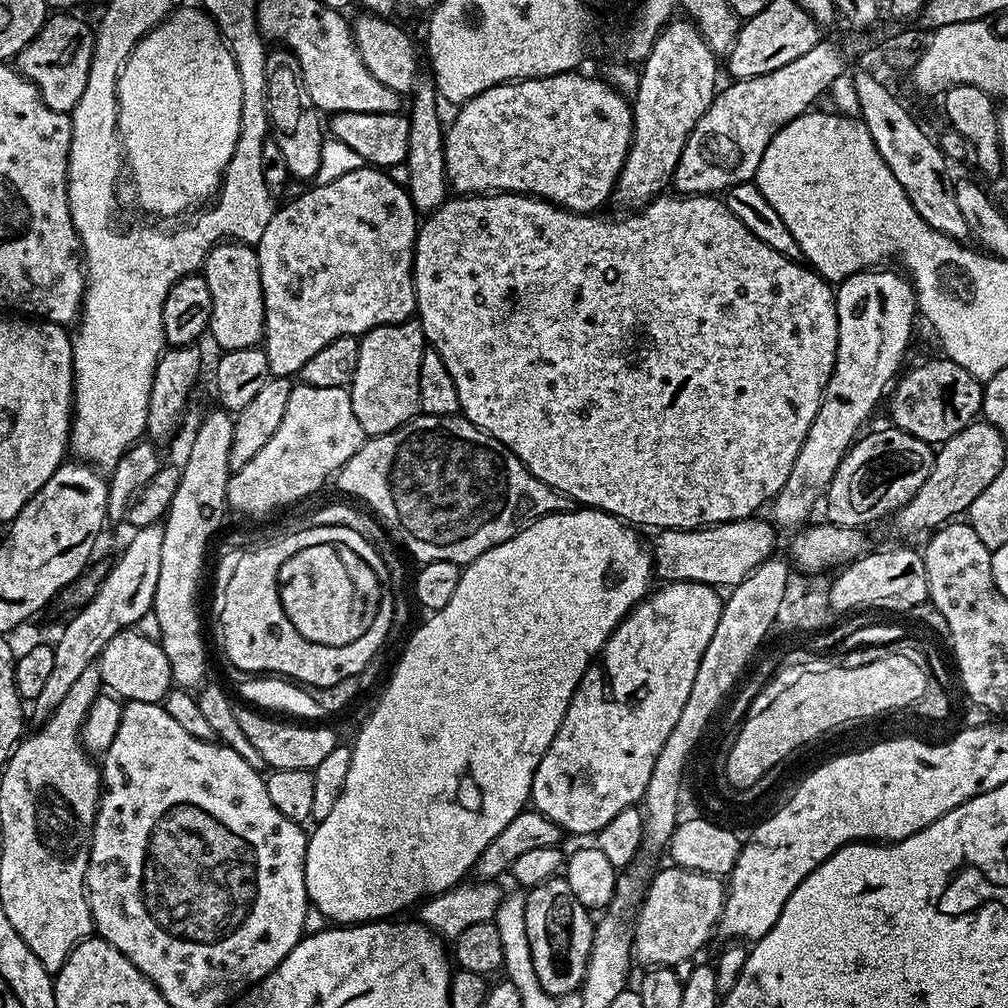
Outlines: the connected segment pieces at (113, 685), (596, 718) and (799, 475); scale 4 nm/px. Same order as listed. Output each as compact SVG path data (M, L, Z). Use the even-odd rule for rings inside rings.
M135 630L114 634L114 638L110 638L102 650L98 667L101 685L124 702L133 700L160 704L174 687L170 661L166 659L160 643Z
M677 580L660 587L664 588L645 596L610 634L598 657L598 664L604 668L586 669L562 718L562 726L554 734L554 742L550 742L542 762L534 770L531 807L553 820L565 833L591 837L602 831L616 814L643 801L656 755L666 746L666 738L670 738L686 698L690 698L694 674L698 674L702 654L706 654L710 638L714 638L722 596L713 585Z
M882 270L855 272L839 281L835 289L838 318L836 361L820 399L818 414L814 414L814 422L810 430L806 430L798 458L794 458L794 470L790 470L786 486L782 486L775 500L771 501L770 520L777 529L796 530L813 519L816 503L819 500L821 503L842 458L861 435L860 427L871 418L876 403L885 399L890 385L901 371L900 363L912 340L912 323L918 320L916 289L912 287L911 279L899 271L878 271Z

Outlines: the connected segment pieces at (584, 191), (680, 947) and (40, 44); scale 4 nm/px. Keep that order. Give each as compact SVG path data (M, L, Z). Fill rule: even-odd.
M573 70L543 76L533 80L517 80L506 84L499 84L455 109L456 117L452 125L447 125L446 132L450 137L450 167L448 170L448 183L460 194L492 194L497 190L501 192L518 192L526 196L534 196L538 200L547 200L548 203L566 208L577 214L592 214L597 211L599 204L608 202L612 195L612 187L620 177L624 159L628 148L632 144L632 106L623 92L617 92L607 80L592 76L583 76L583 71Z
M675 866L667 867L661 867L653 875L648 884L648 891L644 894L644 901L640 903L634 916L632 951L635 959L639 963L641 960L644 966L673 966L683 959L693 959L696 956L695 952L711 938L712 932L714 936L714 929L719 925L724 909L726 884L721 877Z
M56 10L44 21L42 30L14 58L14 67L34 85L50 110L71 113L86 87L95 46L93 25L72 16L71 11Z

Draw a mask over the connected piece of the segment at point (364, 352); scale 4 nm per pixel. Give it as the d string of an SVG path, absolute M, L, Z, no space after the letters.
M415 319L403 324L387 324L364 333L360 343L356 373L350 385L354 415L365 437L398 430L420 412L418 366L426 347L424 331Z

